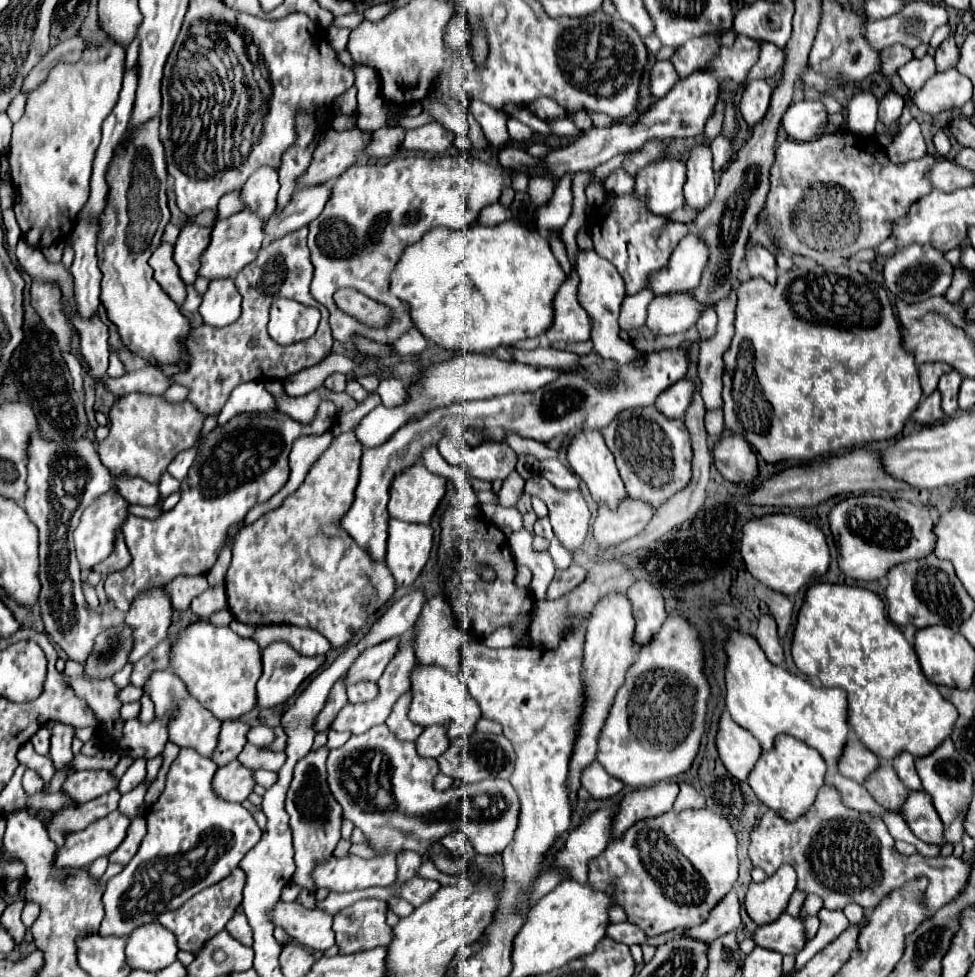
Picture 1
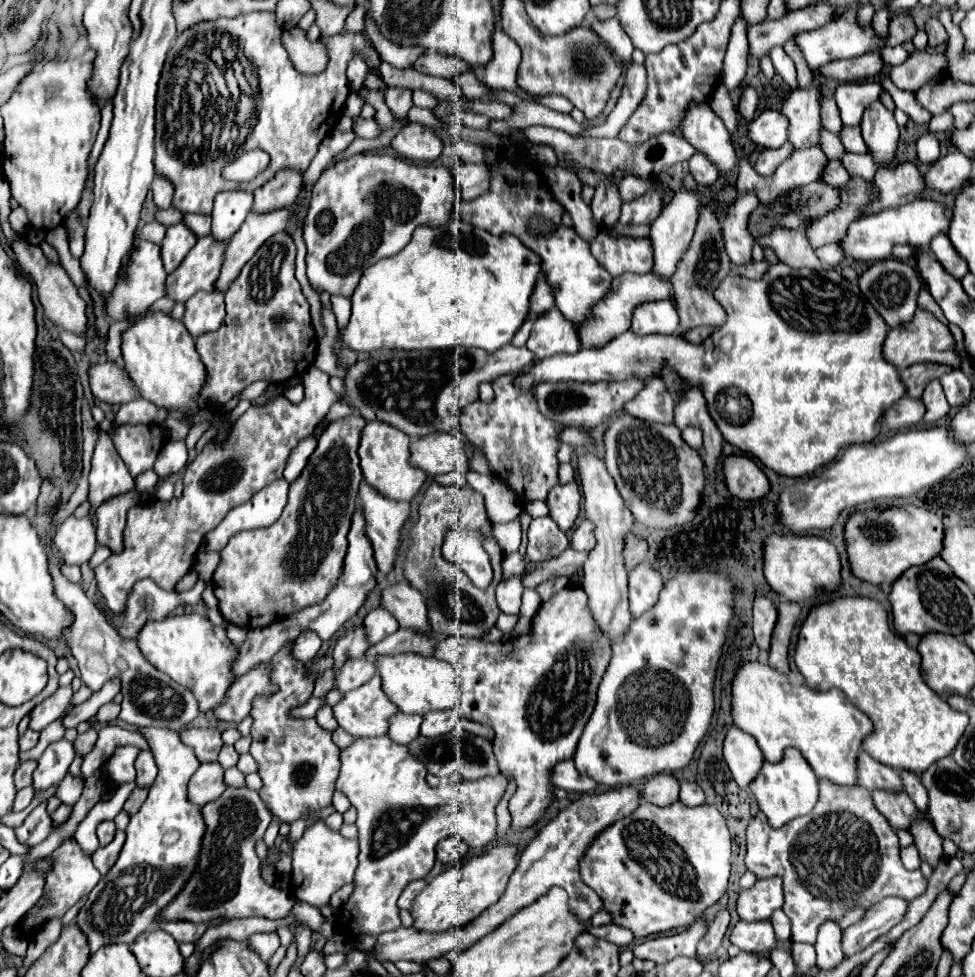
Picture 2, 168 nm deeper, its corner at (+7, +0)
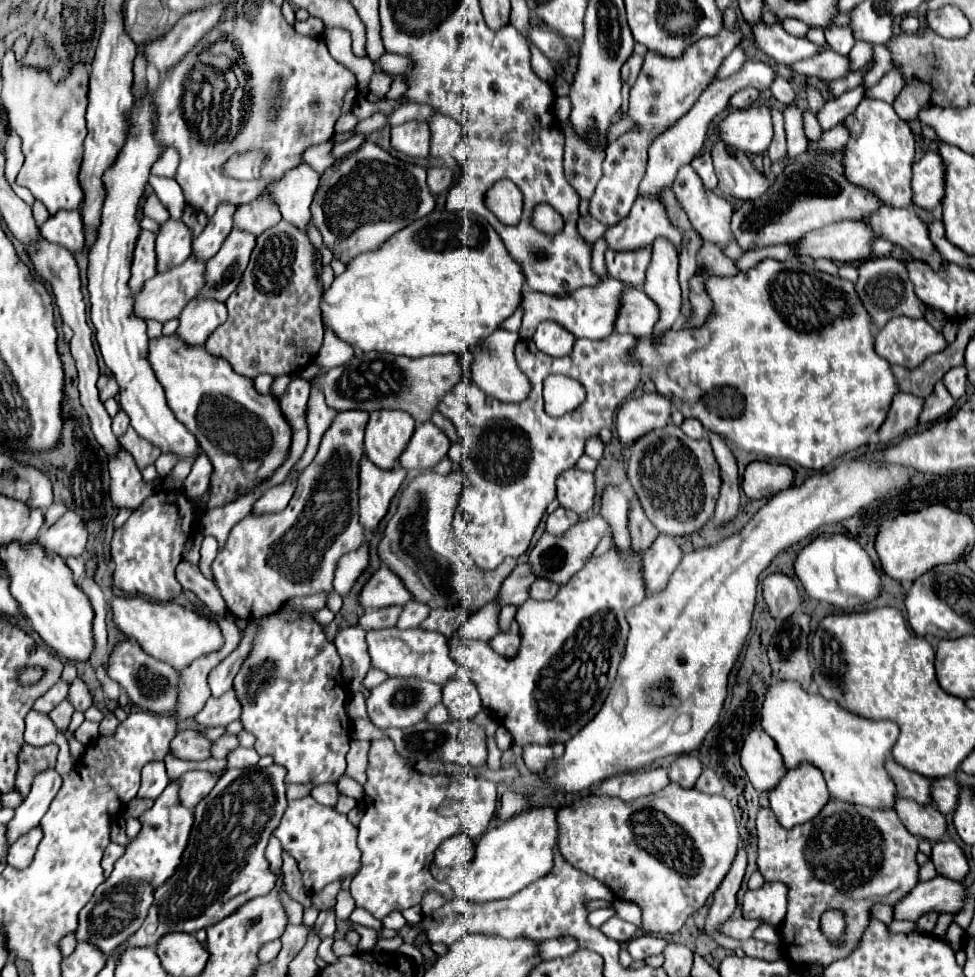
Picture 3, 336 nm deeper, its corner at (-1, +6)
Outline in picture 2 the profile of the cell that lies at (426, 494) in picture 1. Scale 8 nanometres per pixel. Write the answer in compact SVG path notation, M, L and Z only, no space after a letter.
M368 422L362 430L362 440L358 448L364 480L388 498L410 502L424 484L426 474L420 474L420 470L412 470L412 466L408 466L408 450L410 438L404 432L388 426L386 422Z

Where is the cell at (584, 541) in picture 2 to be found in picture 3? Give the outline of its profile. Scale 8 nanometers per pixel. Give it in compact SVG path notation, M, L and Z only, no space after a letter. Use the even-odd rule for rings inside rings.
M592 516L592 518L586 518L586 520L580 520L578 524L574 524L564 538L558 538L558 536L546 536L542 534L542 538L538 540L538 544L532 548L530 552L530 564L532 564L532 570L536 572L536 576L542 576L546 580L552 580L552 582L558 582L558 584L566 584L586 562L586 558L594 552L594 548L598 546L598 542L602 540L602 536L608 532L608 524L604 524L604 520L600 520L600 516ZM546 552L550 556L554 556L556 562L560 564L546 564Z

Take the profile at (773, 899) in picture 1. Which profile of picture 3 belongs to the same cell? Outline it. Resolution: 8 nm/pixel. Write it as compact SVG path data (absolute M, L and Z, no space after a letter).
M764 882L758 890L744 894L742 912L746 918L762 918L772 926L782 924L788 906L788 886L780 882Z

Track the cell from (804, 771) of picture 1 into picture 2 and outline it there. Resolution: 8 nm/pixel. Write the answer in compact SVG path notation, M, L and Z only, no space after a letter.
M788 750L788 754L784 754L784 762L778 762L778 764L764 762L760 774L750 784L750 790L752 790L760 810L766 814L768 824L772 828L780 828L786 822L790 822L792 818L812 812L812 808L818 800L818 778L816 778L816 774L812 774L812 768L808 766L808 762L800 754L800 750Z

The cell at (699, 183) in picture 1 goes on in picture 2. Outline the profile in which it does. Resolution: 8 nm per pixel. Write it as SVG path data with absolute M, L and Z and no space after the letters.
M680 190L674 194L668 208L662 210L662 214L652 222L650 226L650 242L652 242L652 254L654 254L654 268L652 274L660 280L670 280L672 274L678 268L680 258L684 256L684 250L688 248L688 242L692 240L694 228L698 222L698 194L694 190Z

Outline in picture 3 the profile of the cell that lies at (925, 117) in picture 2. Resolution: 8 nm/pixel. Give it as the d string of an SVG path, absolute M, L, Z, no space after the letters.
M874 45L873 56L874 66L868 70L862 83L866 88L877 84L887 72L893 69L892 55L885 45Z

